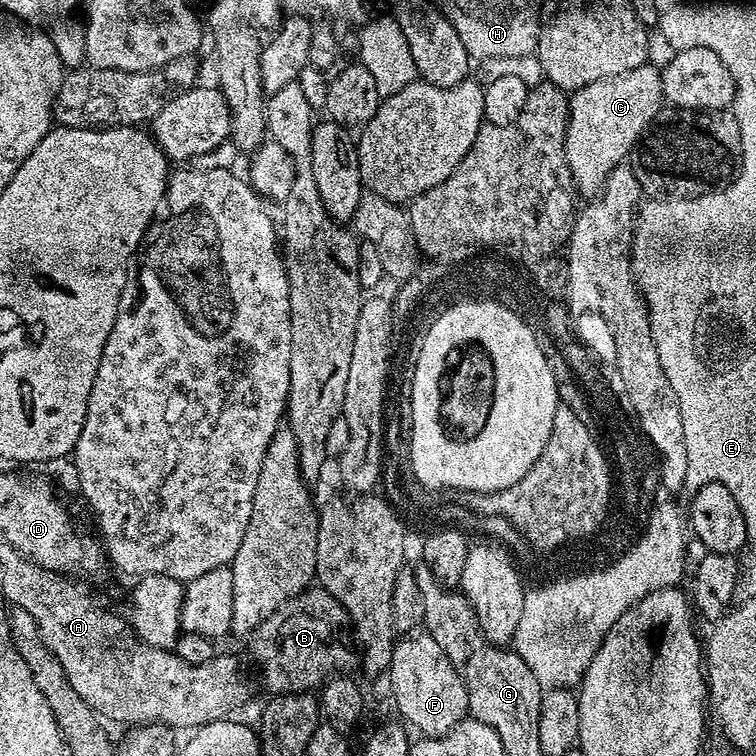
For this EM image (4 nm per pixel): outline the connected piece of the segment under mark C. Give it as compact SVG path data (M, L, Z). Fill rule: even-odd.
M649 62L638 66L638 70L630 70L626 74L618 74L602 82L590 82L590 86L582 86L577 92L571 93L564 153L572 171L572 181L575 182L577 193L581 197L595 198L600 195L612 169L621 167L631 157L636 145L640 143L641 136L661 112L665 103L664 87L660 77L661 69L655 68L654 64Z

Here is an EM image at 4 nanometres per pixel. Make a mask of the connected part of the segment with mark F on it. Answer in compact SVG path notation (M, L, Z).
M408 634L393 643L387 680L392 687L392 700L397 710L413 729L416 727L424 732L420 734L425 737L446 734L469 715L468 691L458 670L454 670L438 642L426 634Z

